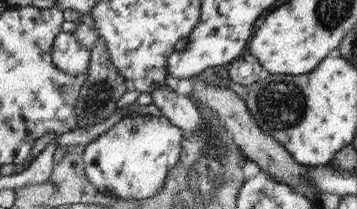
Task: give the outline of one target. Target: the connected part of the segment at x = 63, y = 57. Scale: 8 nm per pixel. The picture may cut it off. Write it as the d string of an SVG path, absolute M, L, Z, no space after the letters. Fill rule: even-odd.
M60 32L56 36L56 49L52 47L51 57L56 57L56 65L72 75L80 75L89 69L91 50L84 48L70 32Z

